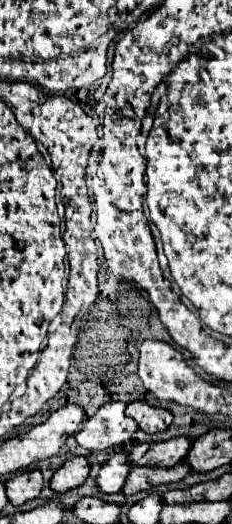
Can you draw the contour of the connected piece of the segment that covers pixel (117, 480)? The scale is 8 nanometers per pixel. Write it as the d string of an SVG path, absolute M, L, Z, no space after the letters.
M125 452L121 454L115 454L109 462L103 464L103 468L99 470L97 478L95 478L95 486L99 492L103 494L115 494L123 488L123 482L129 474L127 470L127 462L123 462L125 458Z

